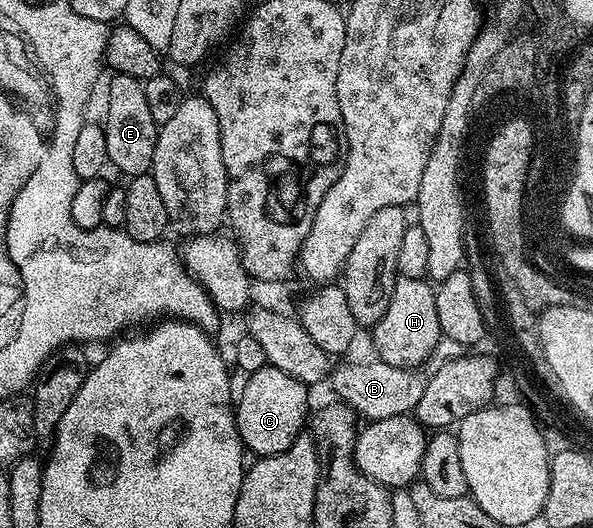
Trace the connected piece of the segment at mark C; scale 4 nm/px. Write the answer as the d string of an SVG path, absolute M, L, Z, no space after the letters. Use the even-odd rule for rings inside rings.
M273 367L262 368L246 377L243 389L238 389L234 401L235 425L239 438L248 453L255 452L256 457L281 454L293 446L293 442L304 431L309 420L307 412L308 385L297 378L285 374L285 370Z

